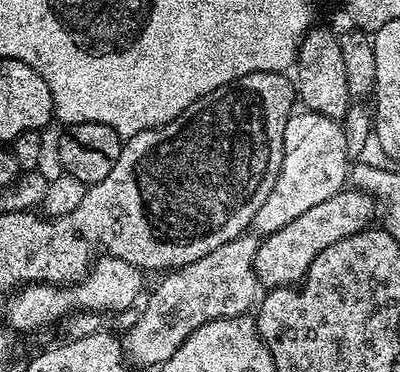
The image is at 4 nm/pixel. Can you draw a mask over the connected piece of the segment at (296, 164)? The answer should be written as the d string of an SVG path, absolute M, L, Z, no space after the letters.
M301 111L291 114L284 129L284 145L282 149L281 175L277 177L273 190L268 193L268 198L261 204L260 211L253 216L251 230L259 236L275 233L285 224L292 222L297 216L302 215L311 207L324 203L332 195L341 192L348 181L350 158L346 153L346 142L341 124L333 117Z

